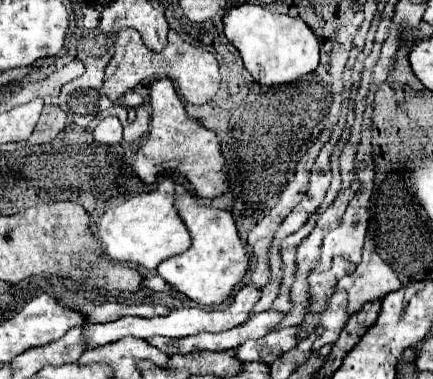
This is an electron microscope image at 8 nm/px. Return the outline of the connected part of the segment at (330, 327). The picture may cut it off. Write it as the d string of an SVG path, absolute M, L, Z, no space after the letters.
M339 291L339 293L333 293L331 301L329 301L329 307L327 311L323 313L321 317L321 327L325 329L321 337L317 337L317 341L313 343L313 351L321 349L323 345L327 343L335 343L347 323L349 315L347 315L347 291Z

